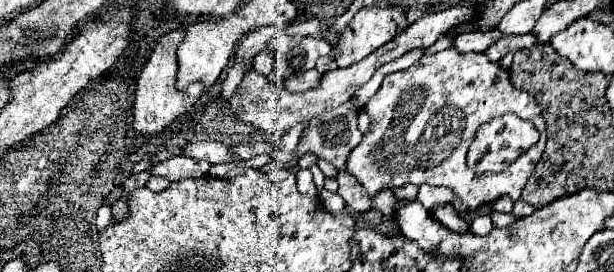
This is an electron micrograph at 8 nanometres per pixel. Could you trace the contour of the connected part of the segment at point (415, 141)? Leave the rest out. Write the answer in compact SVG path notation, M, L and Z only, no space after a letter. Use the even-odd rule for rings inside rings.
M442 50L426 54L408 70L388 74L380 90L364 104L364 110L372 118L370 130L350 152L346 172L366 188L370 198L378 196L382 190L396 190L406 184L430 184L450 188L470 210L490 204L504 194L518 200L546 142L546 124L534 96L514 88L508 72L500 68L500 64L490 62L486 54L478 52L460 54L456 50ZM508 112L524 120L538 120L538 144L528 148L502 172L474 174L466 166L466 150L476 130L484 122Z

